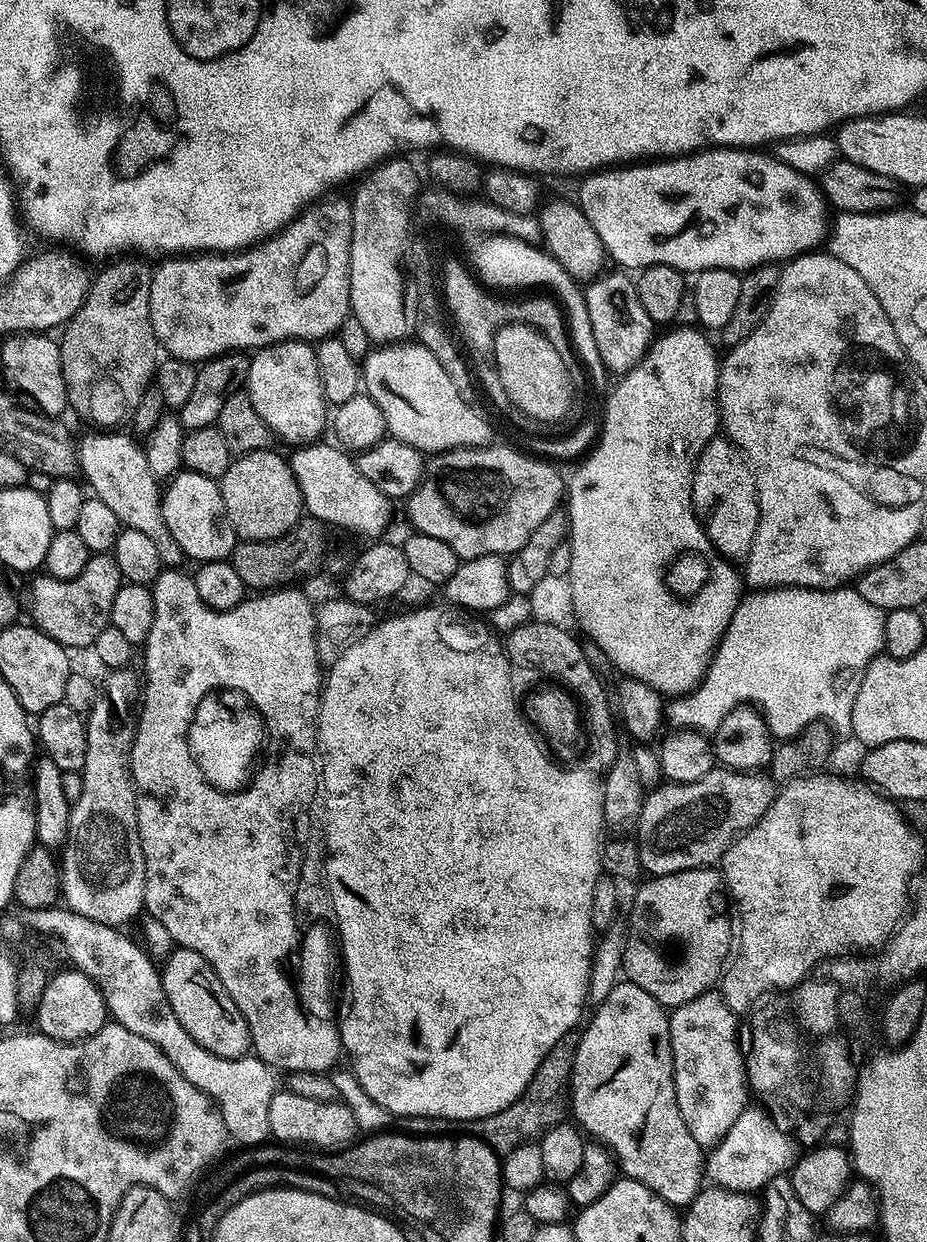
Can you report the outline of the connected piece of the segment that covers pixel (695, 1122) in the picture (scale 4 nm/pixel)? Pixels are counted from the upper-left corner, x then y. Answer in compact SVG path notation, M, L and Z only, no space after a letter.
M709 990L682 1006L671 1009L670 1046L672 1047L672 1077L682 1110L682 1122L705 1150L715 1148L734 1126L738 1114L749 1107L750 1081L746 1067L746 1052L740 1049L740 1032L736 1029L737 1013L730 1010L719 991Z

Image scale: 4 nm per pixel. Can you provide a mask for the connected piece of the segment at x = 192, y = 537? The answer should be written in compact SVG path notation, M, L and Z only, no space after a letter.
M179 471L167 481L163 489L160 512L170 534L174 534L174 542L178 542L185 557L192 559L193 556L196 562L228 560L236 548L238 537L228 521L217 481L197 472Z

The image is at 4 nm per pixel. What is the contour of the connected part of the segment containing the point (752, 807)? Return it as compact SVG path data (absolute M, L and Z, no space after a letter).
M717 766L710 774L706 774L706 778L698 778L698 782L689 784L664 782L653 787L644 797L634 835L640 850L641 869L645 873L648 872L649 877L654 877L715 865L741 832L748 831L752 825L759 824L765 819L764 811L772 804L767 784L770 784L767 775L734 772L730 768Z

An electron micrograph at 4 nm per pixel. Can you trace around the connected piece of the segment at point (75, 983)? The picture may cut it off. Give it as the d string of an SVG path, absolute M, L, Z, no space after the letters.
M69 970L69 972L60 972L49 979L42 994L42 1000L38 1004L38 1008L34 1015L39 1035L54 1038L59 1044L76 1044L79 1040L88 1040L94 1034L98 1034L98 1030L102 1030L104 1025L109 1023L108 1007L102 998L102 994L98 990L98 986L88 977L85 972L77 972Z

